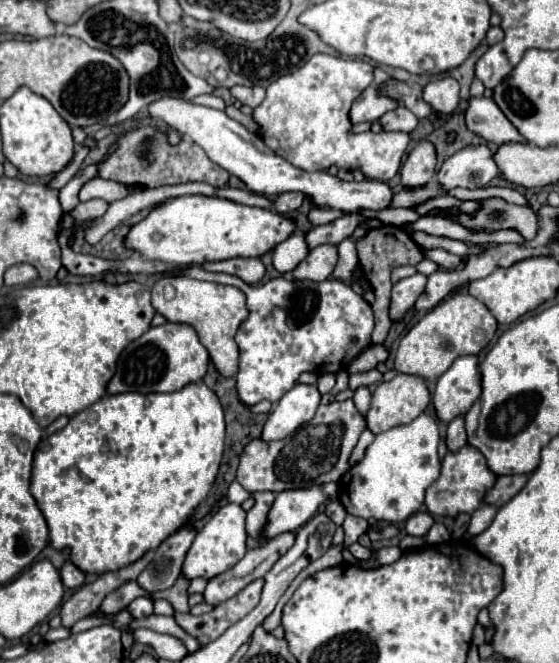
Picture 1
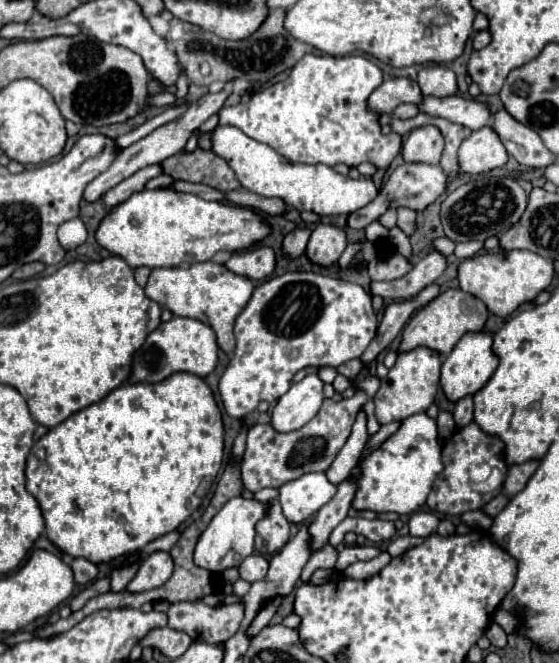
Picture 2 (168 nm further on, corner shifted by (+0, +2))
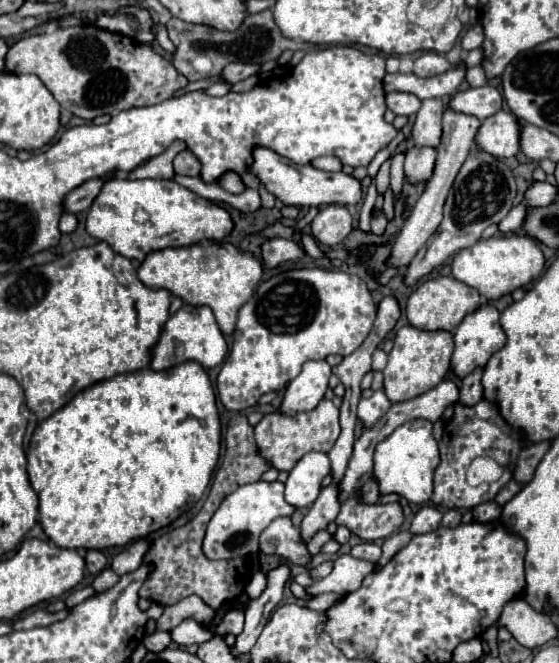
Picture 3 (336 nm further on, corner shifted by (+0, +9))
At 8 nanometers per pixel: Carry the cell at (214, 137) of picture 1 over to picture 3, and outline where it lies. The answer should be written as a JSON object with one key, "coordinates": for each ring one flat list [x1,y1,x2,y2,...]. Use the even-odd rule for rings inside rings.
{"coordinates":[[255,146,251,150,251,158,253,158,253,162,249,164,247,170,251,174,255,174,261,180,261,184,285,206,315,206,315,208,329,206,329,204,353,206,363,198,361,182,345,172,325,172,311,164,299,166,299,164,283,158,281,154,273,152,271,148,263,148,263,146]]}

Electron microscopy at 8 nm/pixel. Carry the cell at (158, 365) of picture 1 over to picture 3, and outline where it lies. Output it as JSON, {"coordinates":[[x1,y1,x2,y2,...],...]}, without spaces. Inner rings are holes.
{"coordinates":[[183,304,161,328,161,336,151,350,151,370,167,370,187,360,199,362,203,368,213,368,223,362,227,354,227,342,215,322,215,316,209,306,189,306]]}

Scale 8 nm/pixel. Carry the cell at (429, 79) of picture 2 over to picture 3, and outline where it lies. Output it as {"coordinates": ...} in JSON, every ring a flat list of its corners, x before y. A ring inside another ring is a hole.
{"coordinates":[[425,52,423,56,419,56,415,60,413,66,413,74,419,78,429,78,429,76,439,76,443,72,447,72,451,68,451,64,447,62,447,58,443,54,437,52]]}

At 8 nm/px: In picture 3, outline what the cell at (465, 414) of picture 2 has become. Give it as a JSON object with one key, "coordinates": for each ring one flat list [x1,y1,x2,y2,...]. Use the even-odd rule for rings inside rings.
{"coordinates":[[477,368,469,376,463,378,461,390,459,390,459,404,463,406,475,406,483,398,483,386,481,386,481,374,483,368]]}

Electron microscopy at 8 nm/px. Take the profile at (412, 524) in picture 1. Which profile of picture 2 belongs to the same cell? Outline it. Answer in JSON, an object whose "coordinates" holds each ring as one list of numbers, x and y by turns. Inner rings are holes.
{"coordinates":[[417,511,409,519,409,533,413,537,429,537,435,533,439,525,439,517,431,511]]}

